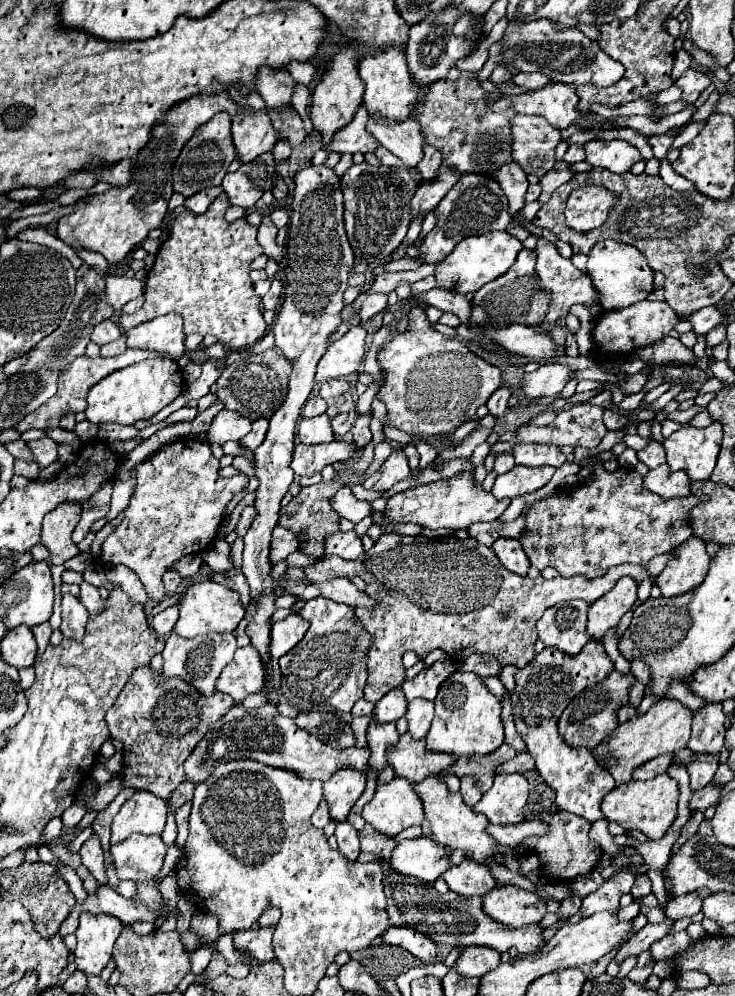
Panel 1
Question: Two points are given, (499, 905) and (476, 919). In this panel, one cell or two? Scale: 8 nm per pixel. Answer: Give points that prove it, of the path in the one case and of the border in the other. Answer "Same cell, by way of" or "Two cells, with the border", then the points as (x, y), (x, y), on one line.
Two cells, with the border (483, 897), (483, 911), (501, 925), (511, 926), (513, 929), (521, 928), (522, 926), (539, 925)

